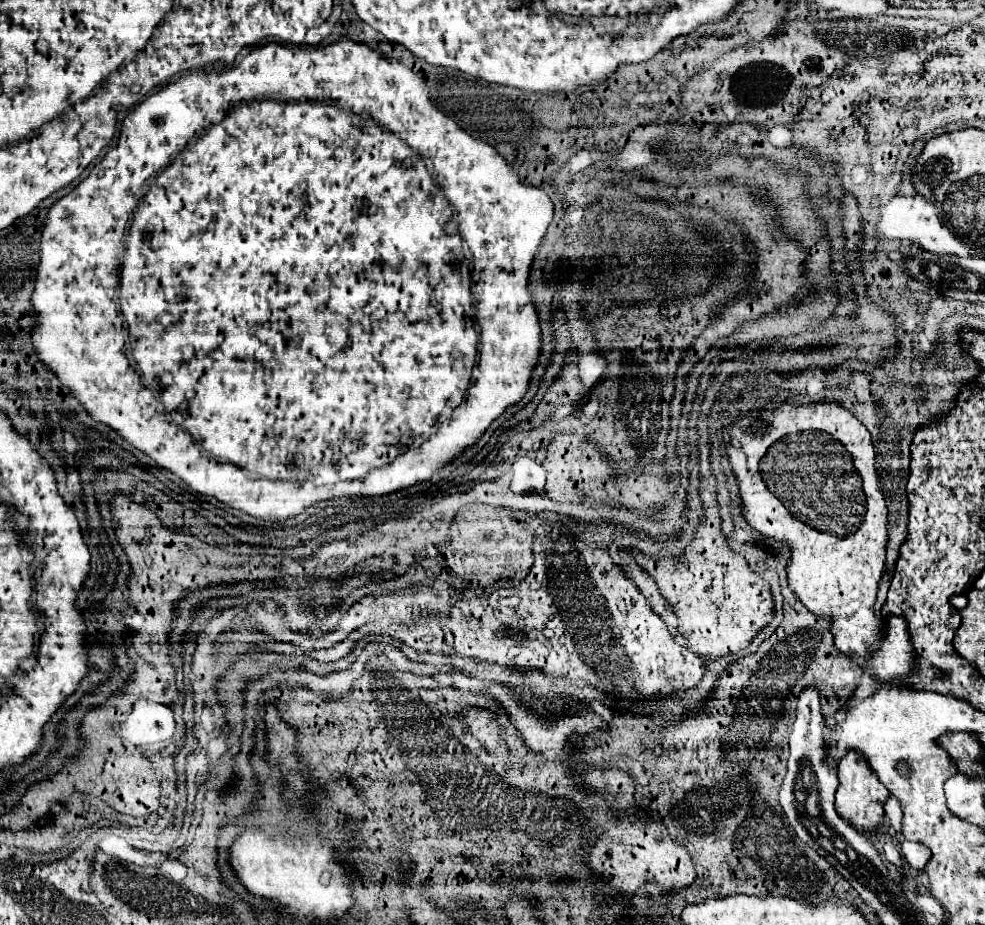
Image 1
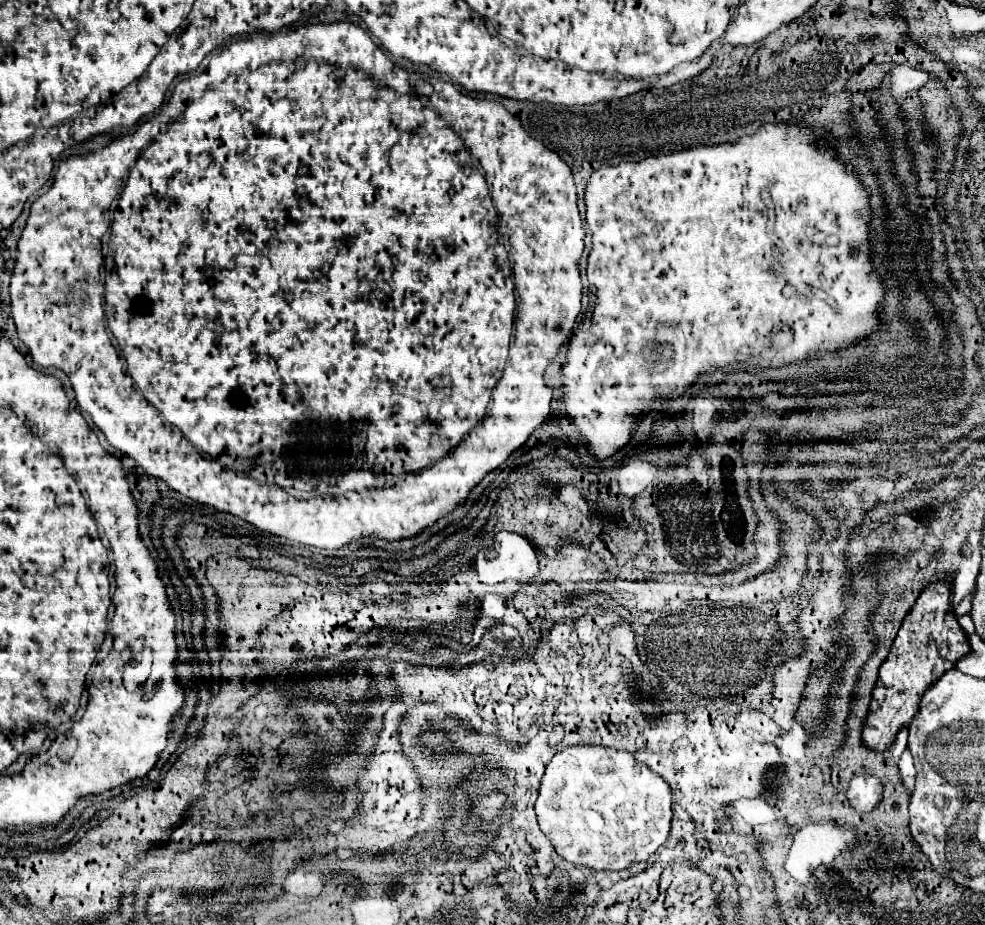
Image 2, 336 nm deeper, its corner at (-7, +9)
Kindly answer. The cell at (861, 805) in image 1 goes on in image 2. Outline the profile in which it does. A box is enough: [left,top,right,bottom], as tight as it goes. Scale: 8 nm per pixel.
[862,580,968,752]

